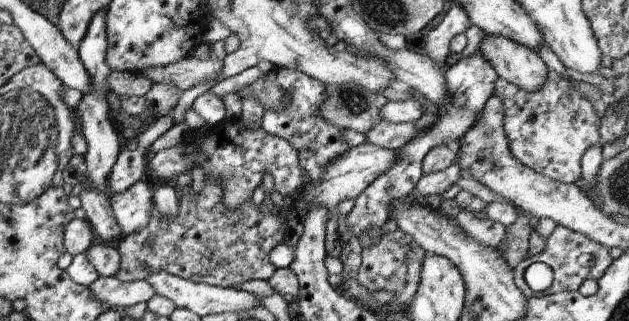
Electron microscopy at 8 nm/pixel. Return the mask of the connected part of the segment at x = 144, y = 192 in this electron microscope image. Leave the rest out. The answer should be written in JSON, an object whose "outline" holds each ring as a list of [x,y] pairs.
{"outline":[[[142,179],[127,191],[111,195],[111,207],[122,236],[135,234],[148,225],[154,207],[153,197],[155,193]]]}

